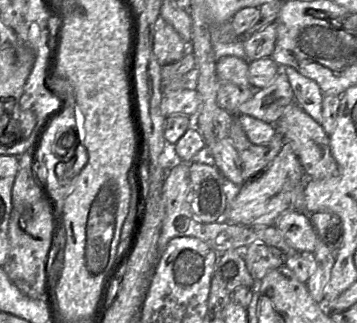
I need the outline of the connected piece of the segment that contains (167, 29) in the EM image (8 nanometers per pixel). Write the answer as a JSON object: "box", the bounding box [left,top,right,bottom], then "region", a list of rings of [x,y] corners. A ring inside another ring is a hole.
{"box":[153,21,188,66],"region":[[[160,21],[153,37],[153,53],[161,66],[180,60],[188,50],[178,32],[168,23]]]}

